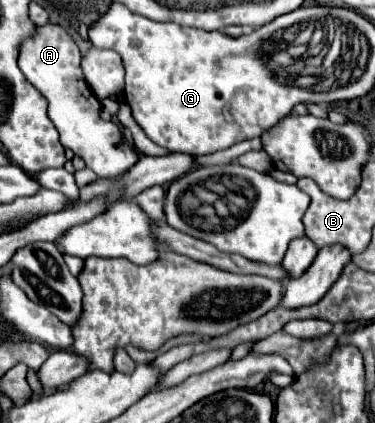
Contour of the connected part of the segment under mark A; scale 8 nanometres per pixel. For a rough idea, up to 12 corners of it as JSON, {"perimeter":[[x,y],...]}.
{"perimeter":[[35,26],[19,68],[61,144],[99,178],[139,156],[81,72],[65,28]]}

